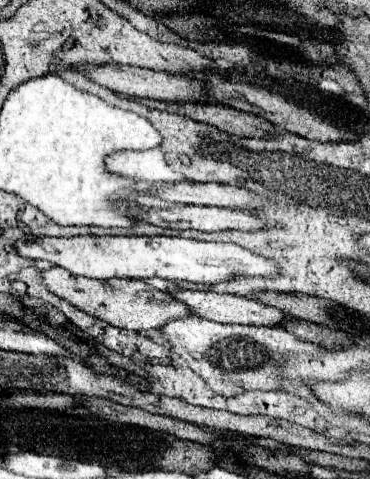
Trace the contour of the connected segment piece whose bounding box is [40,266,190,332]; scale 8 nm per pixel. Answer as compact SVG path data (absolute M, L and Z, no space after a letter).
M48 268L40 272L40 282L58 298L64 298L78 310L84 310L86 314L92 314L110 326L124 328L124 330L134 330L134 332L146 332L158 326L164 326L164 322L182 318L190 314L190 310L176 302L170 294L164 290L152 288L144 284L142 280L124 280L124 278L112 278L108 282L104 280L94 280L94 278L84 278L84 276L74 276L64 268Z

